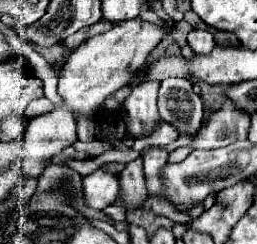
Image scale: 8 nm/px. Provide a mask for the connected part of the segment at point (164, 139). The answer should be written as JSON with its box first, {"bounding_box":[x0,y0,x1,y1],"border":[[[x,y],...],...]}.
{"bounding_box":[144,121,183,148],"border":[[[161,121],[153,133],[144,139],[147,141],[147,146],[166,145],[175,140],[177,140],[177,148],[183,146],[183,143],[179,143],[179,133],[176,127],[164,121]]]}

